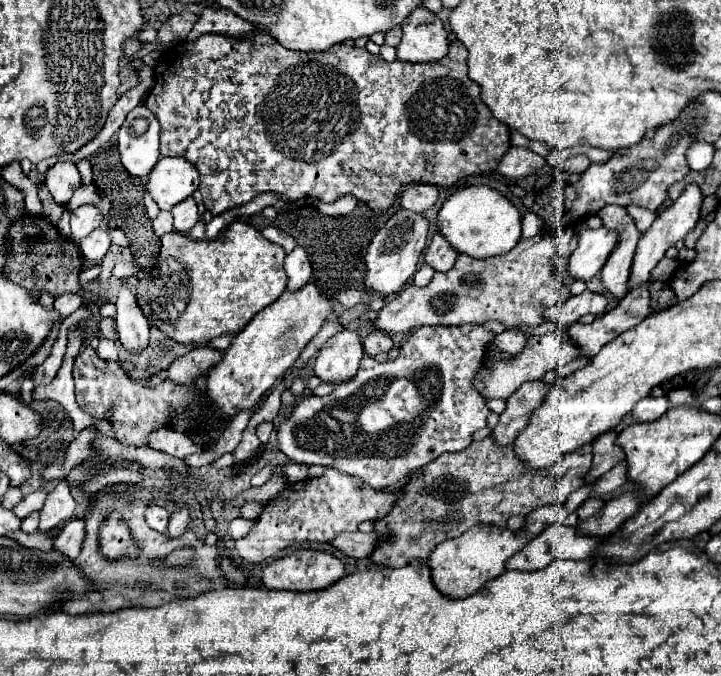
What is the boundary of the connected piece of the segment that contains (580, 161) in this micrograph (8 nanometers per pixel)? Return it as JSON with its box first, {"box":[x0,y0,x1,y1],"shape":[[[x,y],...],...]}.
{"box":[564,154,592,174],"shape":[[[578,154],[578,156],[570,156],[566,162],[564,162],[564,170],[566,172],[578,172],[582,174],[592,162],[584,156],[584,154]]]}

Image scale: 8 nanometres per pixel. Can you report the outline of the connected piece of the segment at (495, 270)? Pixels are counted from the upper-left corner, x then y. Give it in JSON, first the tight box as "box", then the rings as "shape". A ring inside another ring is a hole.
{"box":[374,230,570,332],"shape":[[[544,230],[534,238],[522,238],[508,254],[492,258],[470,258],[458,254],[456,264],[448,272],[436,272],[424,288],[408,284],[394,300],[390,300],[374,320],[374,328],[382,332],[406,332],[420,326],[462,326],[484,324],[496,320],[506,328],[538,328],[546,322],[544,312],[554,304],[568,300],[570,288],[562,282],[554,258],[558,254],[556,234]]]}

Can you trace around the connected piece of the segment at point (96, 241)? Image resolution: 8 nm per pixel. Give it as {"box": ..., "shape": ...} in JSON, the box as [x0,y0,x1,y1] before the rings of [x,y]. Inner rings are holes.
{"box":[72,228,110,264],"shape":[[[96,228],[90,236],[86,236],[84,240],[76,240],[76,238],[72,238],[78,246],[80,246],[80,250],[82,250],[82,254],[86,256],[86,260],[90,262],[90,264],[98,264],[98,262],[102,262],[102,258],[106,256],[106,252],[108,252],[108,248],[110,248],[110,238],[100,230],[100,228]]]}

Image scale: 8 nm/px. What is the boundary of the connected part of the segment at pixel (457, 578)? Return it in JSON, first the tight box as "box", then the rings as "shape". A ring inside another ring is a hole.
{"box":[428,506,556,598],"shape":[[[540,506],[534,508],[524,518],[524,526],[516,532],[512,532],[510,528],[498,528],[494,524],[476,524],[458,538],[438,544],[432,556],[428,558],[428,566],[432,570],[432,580],[436,588],[450,598],[462,598],[478,592],[488,580],[500,576],[506,570],[506,560],[510,556],[520,552],[532,540],[532,536],[538,536],[554,522],[556,522],[556,506]]]}

